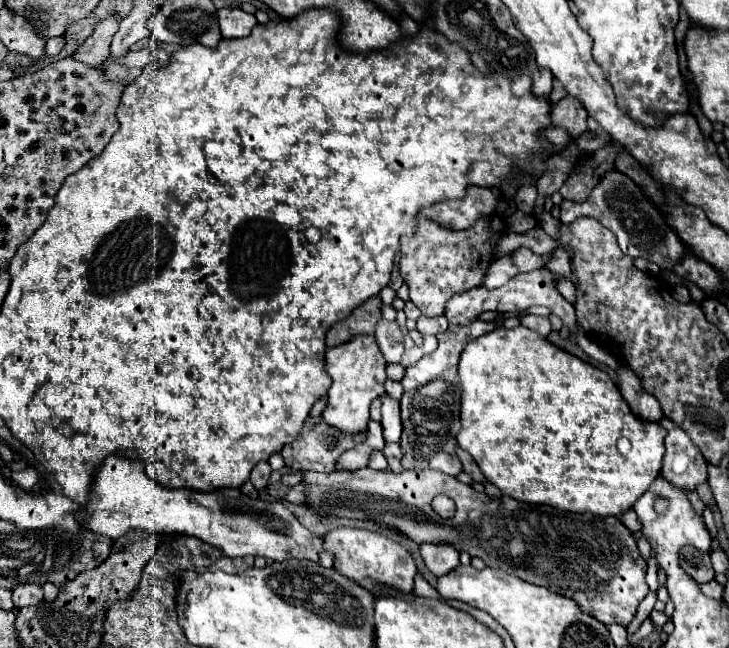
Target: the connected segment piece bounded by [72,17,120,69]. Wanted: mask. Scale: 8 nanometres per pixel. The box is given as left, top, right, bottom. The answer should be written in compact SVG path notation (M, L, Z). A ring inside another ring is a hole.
M108 17L104 19L104 23L98 23L94 29L94 35L90 35L74 53L72 57L76 61L86 63L88 67L96 67L102 69L102 63L108 59L110 55L110 41L114 37L114 33L118 31L120 19L116 17Z

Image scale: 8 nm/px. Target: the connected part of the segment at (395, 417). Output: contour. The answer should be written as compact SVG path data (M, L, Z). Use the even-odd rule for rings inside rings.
M388 395L382 397L382 429L386 441L400 441L402 421L400 421L400 403Z

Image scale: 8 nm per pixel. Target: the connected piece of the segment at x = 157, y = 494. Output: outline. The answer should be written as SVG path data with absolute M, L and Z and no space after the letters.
M110 455L100 471L96 471L96 479L92 483L92 493L88 499L88 505L84 507L88 513L88 529L98 535L108 535L112 539L118 539L126 535L130 529L144 529L148 533L182 533L198 537L204 543L210 543L218 549L222 549L230 557L238 555L254 555L264 557L274 563L282 563L288 559L298 561L318 561L322 541L308 531L288 509L282 501L262 501L262 499L250 499L244 497L238 489L218 489L212 493L198 493L192 489L168 489L164 485L158 485L156 481L148 479L144 475L144 463L122 459L116 455Z

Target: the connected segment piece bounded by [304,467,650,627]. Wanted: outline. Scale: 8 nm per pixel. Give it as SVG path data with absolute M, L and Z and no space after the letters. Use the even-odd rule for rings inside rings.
M360 469L360 471L334 471L334 473L316 473L316 471L306 471L304 473L304 483L306 483L306 491L308 491L308 501L310 501L310 507L314 507L316 511L320 513L326 513L326 515L334 515L334 517L348 517L348 519L362 519L362 521L376 521L376 523L386 523L386 525L394 525L396 529L400 529L404 535L408 535L412 541L416 541L418 545L420 543L450 543L452 547L456 547L456 551L466 551L470 553L472 557L482 557L484 563L488 567L496 567L496 569L502 569L506 573L512 573L528 583L534 583L534 585L540 585L540 587L548 587L552 589L554 593L560 593L564 597L570 597L574 599L580 609L592 617L596 617L600 623L604 625L612 625L612 623L618 623L618 625L624 625L628 627L628 623L634 619L636 615L636 609L640 605L640 601L648 595L648 585L644 581L646 577L646 561L642 559L640 551L638 551L638 545L636 545L636 539L634 535L622 525L622 521L618 517L596 517L592 513L564 513L564 511L558 511L554 507L548 507L548 505L528 505L528 503L520 503L512 497L500 497L500 499L492 499L488 497L486 493L478 493L474 491L470 485L464 485L460 483L456 477L450 477L450 475L444 475L440 471L434 471L434 469L414 469L414 471L402 471L402 473L392 473L392 471L374 471L374 469ZM438 493L444 493L448 495L450 499L454 499L456 503L456 517L452 519L440 519L438 515L434 515L432 507L430 507L430 501L438 495Z

